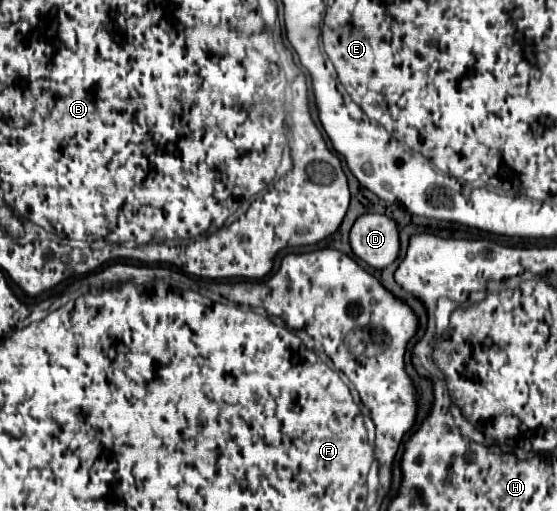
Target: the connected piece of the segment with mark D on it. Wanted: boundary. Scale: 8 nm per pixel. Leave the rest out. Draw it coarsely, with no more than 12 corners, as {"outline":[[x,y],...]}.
{"outline":[[362,214],[349,233],[354,254],[372,268],[400,252],[398,226]]}

